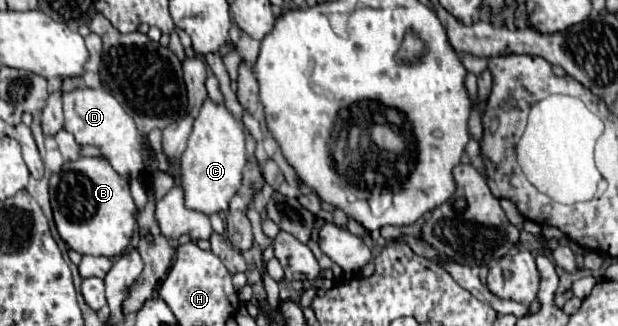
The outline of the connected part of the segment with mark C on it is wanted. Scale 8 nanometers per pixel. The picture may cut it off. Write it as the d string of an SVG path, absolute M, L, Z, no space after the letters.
M210 99L204 101L200 115L192 125L188 145L180 157L180 185L184 189L184 205L204 215L220 213L228 209L230 199L236 195L242 171L246 165L244 125L238 121L226 105L216 105Z

